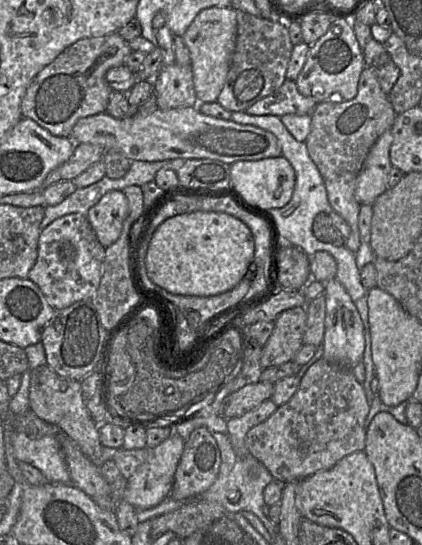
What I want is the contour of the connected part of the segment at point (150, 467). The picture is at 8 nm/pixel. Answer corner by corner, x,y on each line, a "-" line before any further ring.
173,432
166,440
153,449
148,449
147,459
127,479
127,485
122,500
128,502
136,509
148,509
158,505
170,495
175,471
181,458
185,440

